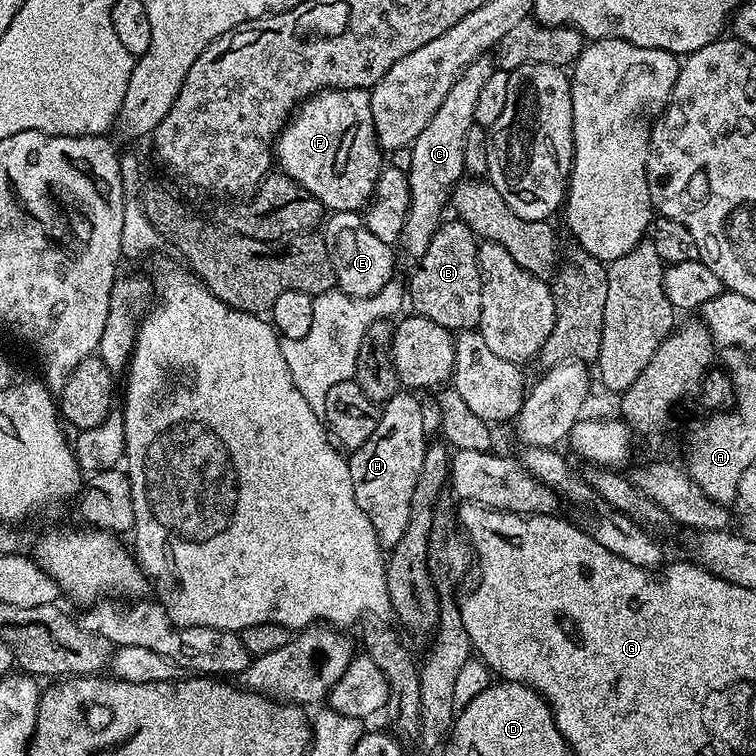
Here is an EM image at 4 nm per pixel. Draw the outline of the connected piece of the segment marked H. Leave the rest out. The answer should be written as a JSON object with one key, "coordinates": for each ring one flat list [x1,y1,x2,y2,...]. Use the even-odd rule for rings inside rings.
{"coordinates":[[400,390,383,405,377,428,349,457,358,506,367,513,381,547,390,550,402,540,412,517,414,489,422,472,428,437,422,427,419,397]]}

